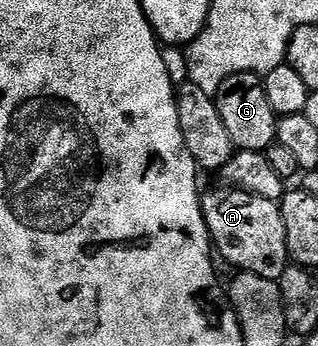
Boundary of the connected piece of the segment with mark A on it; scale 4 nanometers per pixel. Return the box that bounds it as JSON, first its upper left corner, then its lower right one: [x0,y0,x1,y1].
[202,188,289,282]

